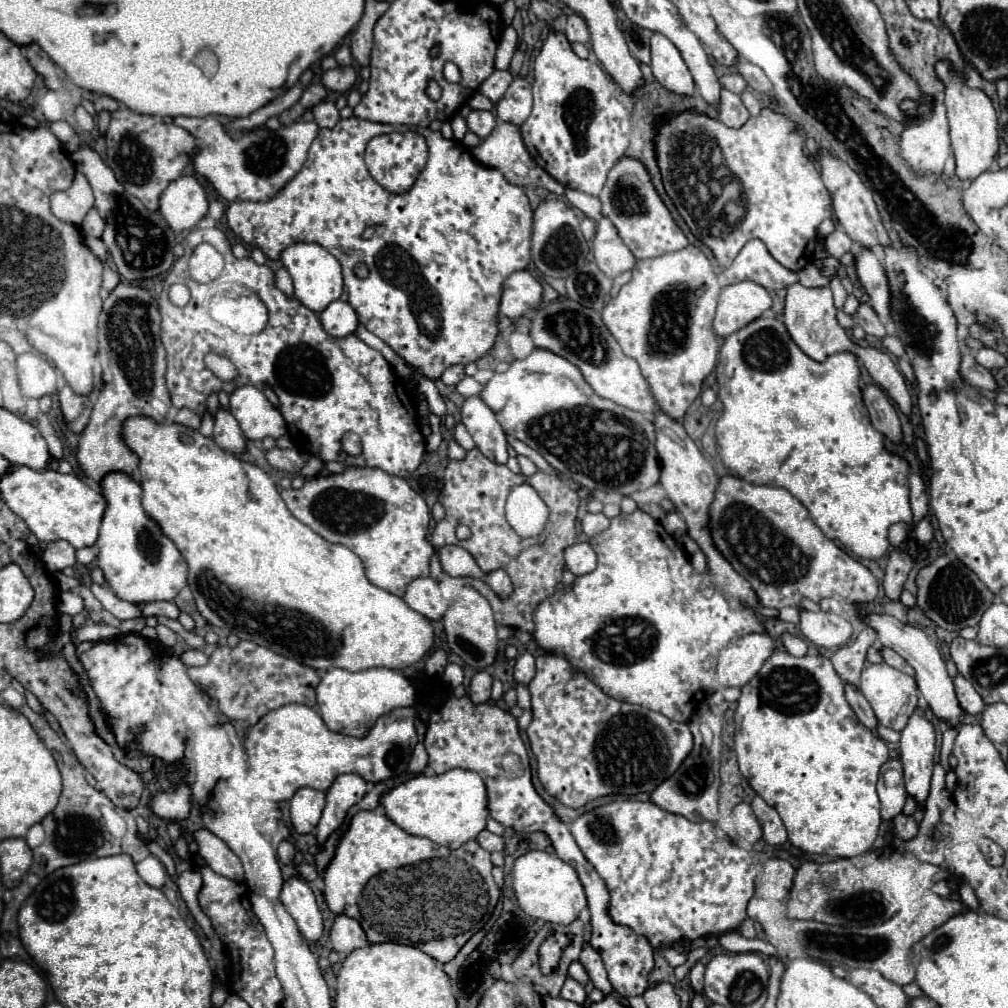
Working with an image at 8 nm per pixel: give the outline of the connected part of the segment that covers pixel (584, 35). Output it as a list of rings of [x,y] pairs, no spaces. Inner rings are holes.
[[[570,14],[570,16],[568,16],[566,38],[568,38],[570,42],[582,42],[582,44],[588,44],[590,34],[588,34],[588,26],[586,26],[586,22],[584,22],[582,16],[578,16],[578,14]]]

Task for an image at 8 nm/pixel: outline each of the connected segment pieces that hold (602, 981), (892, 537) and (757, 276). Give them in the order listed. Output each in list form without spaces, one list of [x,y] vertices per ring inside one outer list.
[[[586,942],[584,948],[582,948],[582,954],[580,954],[580,962],[582,966],[586,968],[592,984],[602,990],[606,996],[612,992],[612,986],[608,982],[608,976],[606,976],[606,968],[604,968],[604,962],[600,958],[600,954]]]
[[[903,522],[893,524],[889,529],[889,542],[891,546],[894,548],[900,547],[907,538],[908,530],[907,524]]]
[[[748,240],[746,246],[736,256],[736,262],[732,262],[730,268],[720,272],[720,276],[714,272],[712,264],[704,256],[704,252],[696,246],[686,246],[678,252],[670,252],[658,258],[638,260],[636,268],[632,270],[632,280],[622,286],[616,298],[612,298],[606,308],[602,310],[602,320],[606,328],[612,332],[612,336],[622,346],[624,354],[634,358],[640,364],[640,370],[644,378],[650,384],[650,390],[664,414],[668,414],[674,420],[680,420],[688,406],[698,398],[702,390],[704,378],[714,370],[716,358],[718,358],[718,342],[712,332],[712,318],[716,312],[716,300],[726,284],[736,284],[742,280],[752,280],[756,284],[762,284],[766,290],[780,290],[794,282],[798,282],[798,274],[794,270],[784,268],[780,262],[772,258],[768,248],[762,244],[762,240]]]

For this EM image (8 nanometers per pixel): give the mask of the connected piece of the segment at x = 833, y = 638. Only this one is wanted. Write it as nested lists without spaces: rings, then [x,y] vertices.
[[[800,610],[800,632],[816,646],[838,648],[852,636],[852,626],[844,616],[832,612]]]

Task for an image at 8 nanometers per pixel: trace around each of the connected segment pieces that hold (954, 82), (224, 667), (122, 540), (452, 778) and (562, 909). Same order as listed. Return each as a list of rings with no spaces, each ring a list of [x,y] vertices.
[[[938,62],[936,74],[946,86],[946,112],[950,120],[950,140],[956,158],[956,176],[960,180],[978,178],[982,172],[990,170],[994,158],[998,156],[998,118],[992,100],[978,88],[968,88],[964,84],[964,74],[954,74],[950,62]]]
[[[246,640],[236,648],[216,648],[210,662],[200,668],[188,668],[188,676],[204,694],[218,702],[228,720],[246,720],[248,724],[256,724],[266,712],[290,702],[316,706],[316,686],[320,680],[310,666]]]
[[[110,472],[100,482],[106,500],[106,512],[98,534],[98,566],[104,570],[112,592],[132,604],[174,600],[188,582],[188,566],[174,542],[148,518],[142,508],[142,488],[134,476]]]
[[[460,768],[434,776],[414,776],[382,794],[380,806],[404,832],[430,838],[448,848],[460,848],[464,842],[474,840],[486,828],[488,818],[488,798],[482,778],[476,772]]]
[[[532,850],[516,858],[512,871],[505,873],[504,886],[514,888],[516,900],[528,916],[534,916],[546,922],[572,924],[578,918],[580,910],[586,908],[586,894],[578,880],[576,870],[564,860],[560,860],[558,856],[542,850]]]

